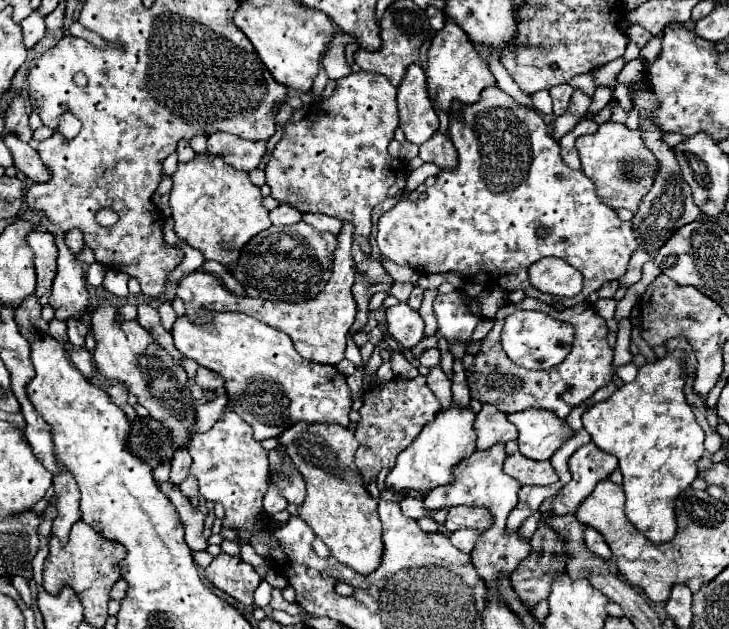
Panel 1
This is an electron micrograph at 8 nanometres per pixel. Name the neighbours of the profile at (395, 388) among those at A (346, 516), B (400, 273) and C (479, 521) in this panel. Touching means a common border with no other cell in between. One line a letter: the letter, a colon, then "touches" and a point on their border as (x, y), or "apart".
A: touches (354, 459)
B: apart
C: apart

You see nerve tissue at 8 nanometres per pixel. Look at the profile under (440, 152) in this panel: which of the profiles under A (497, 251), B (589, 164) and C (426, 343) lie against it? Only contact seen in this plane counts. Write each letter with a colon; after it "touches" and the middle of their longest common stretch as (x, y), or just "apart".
A: touches (457, 155)
B: apart
C: apart

